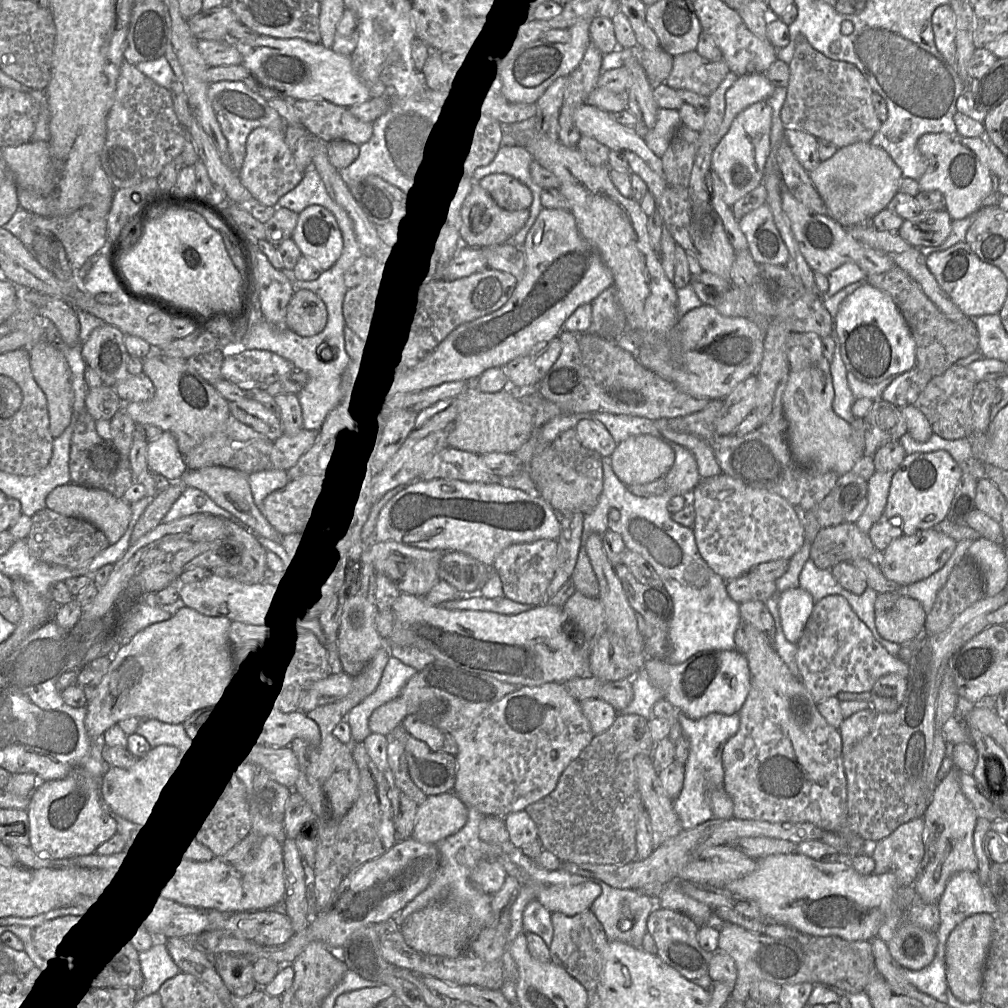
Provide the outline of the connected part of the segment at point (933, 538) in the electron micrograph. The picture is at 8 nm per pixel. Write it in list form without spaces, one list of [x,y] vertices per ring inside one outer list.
[[[929,528],[894,539],[883,552],[883,575],[900,586],[923,580],[942,568],[956,549],[957,542],[935,528]]]

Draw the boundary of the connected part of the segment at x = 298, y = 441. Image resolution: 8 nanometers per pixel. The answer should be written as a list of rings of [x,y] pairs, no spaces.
[[[302,429],[293,436],[282,434],[272,442],[269,468],[283,471],[289,470],[311,448],[316,433],[317,431]]]

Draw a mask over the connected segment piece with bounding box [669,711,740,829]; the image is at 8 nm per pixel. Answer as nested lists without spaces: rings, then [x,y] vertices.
[[[678,711],[678,721],[671,724],[669,738],[674,743],[682,734],[685,734],[690,742],[683,787],[673,800],[674,810],[683,829],[692,829],[713,818],[708,791],[710,785],[723,784],[722,752],[727,741],[737,733],[739,722],[738,713],[733,715],[711,713],[700,719],[691,719],[685,713]]]

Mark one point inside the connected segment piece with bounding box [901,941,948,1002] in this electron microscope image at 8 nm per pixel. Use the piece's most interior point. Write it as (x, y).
(931, 980)

